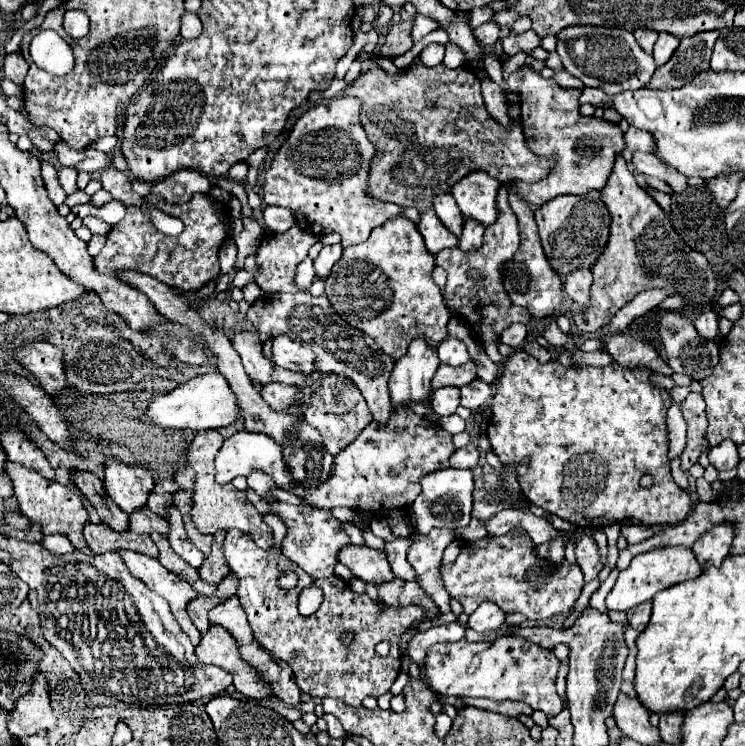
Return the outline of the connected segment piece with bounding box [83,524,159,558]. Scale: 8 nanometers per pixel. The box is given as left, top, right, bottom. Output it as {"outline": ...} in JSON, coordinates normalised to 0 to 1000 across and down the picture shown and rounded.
{"outline":[[[117,702],[111,710],[117,732],[125,743],[141,743],[149,737],[179,737],[197,745],[211,748],[213,737],[197,716],[179,716],[179,713],[154,713],[141,702]]]}

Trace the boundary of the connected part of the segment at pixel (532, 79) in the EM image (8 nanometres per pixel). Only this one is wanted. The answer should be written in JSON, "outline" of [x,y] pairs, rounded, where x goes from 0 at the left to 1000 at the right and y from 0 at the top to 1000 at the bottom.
{"outline":[[[702,88],[702,113],[697,123],[699,137],[699,172],[713,204],[729,212],[742,212],[745,225],[718,247],[691,244],[691,255],[699,268],[715,279],[734,273],[753,260],[783,263],[796,255],[807,255],[815,244],[828,204],[836,204],[836,180],[831,169],[815,161],[785,158],[777,153],[777,121],[753,118],[745,107],[729,105],[710,88]]]}

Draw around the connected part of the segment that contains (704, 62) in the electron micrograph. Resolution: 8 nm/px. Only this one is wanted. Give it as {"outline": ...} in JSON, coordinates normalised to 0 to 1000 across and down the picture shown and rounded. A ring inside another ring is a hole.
{"outline":[[[962,40],[938,43],[933,48],[914,51],[914,59],[901,75],[901,80],[882,91],[877,107],[868,115],[887,118],[887,121],[903,121],[903,118],[914,118],[922,110],[928,110],[930,102],[952,91],[954,67],[962,51],[965,51]]]}

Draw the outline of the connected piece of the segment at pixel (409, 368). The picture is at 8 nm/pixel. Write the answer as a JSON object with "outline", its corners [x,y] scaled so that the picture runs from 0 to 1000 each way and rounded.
{"outline":[[[568,450],[552,456],[546,475],[530,485],[530,493],[522,507],[525,539],[530,547],[544,539],[565,539],[576,531],[579,507],[589,491],[587,469],[579,466]]]}

